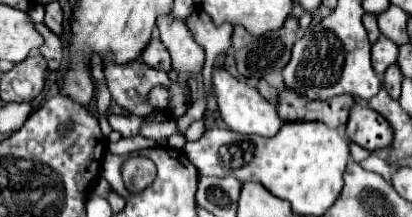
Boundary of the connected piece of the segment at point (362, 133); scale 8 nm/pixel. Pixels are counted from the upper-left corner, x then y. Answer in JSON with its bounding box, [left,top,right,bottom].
[346,103,392,151]

